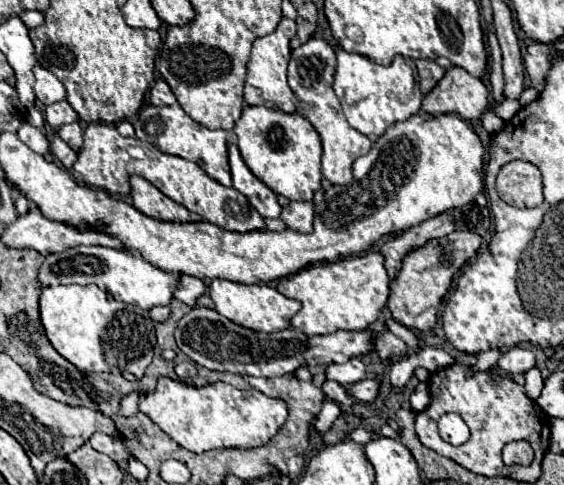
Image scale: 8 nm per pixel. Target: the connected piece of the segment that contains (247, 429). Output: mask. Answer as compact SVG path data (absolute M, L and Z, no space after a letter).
M159 377L155 391L139 401L139 411L149 415L173 441L191 453L207 453L211 449L253 449L267 445L287 421L287 403L273 399L261 391L241 391L223 381L193 387L169 377Z

